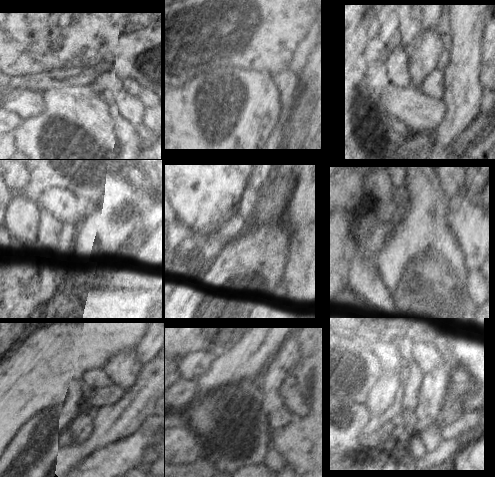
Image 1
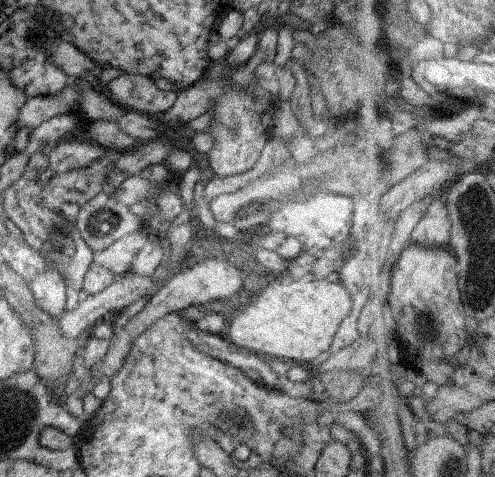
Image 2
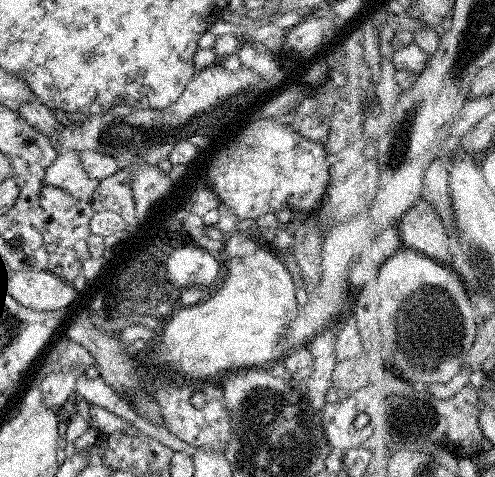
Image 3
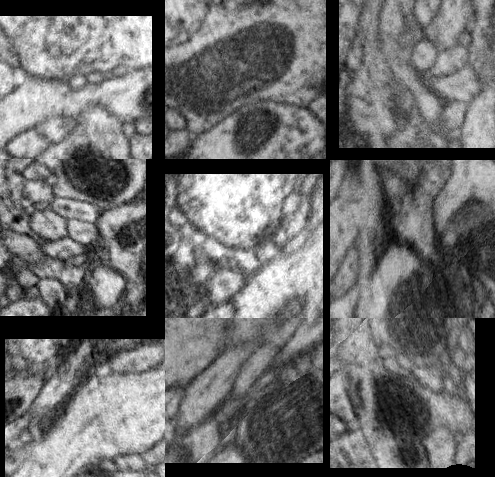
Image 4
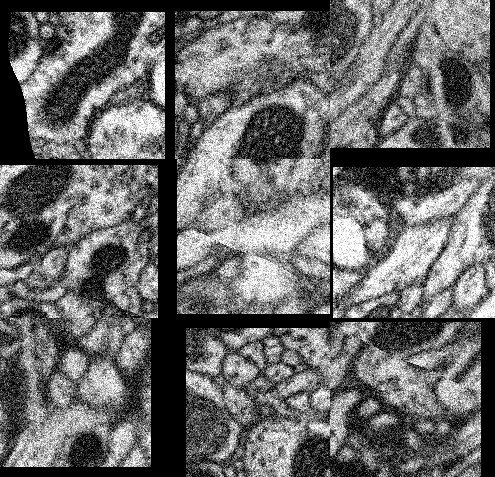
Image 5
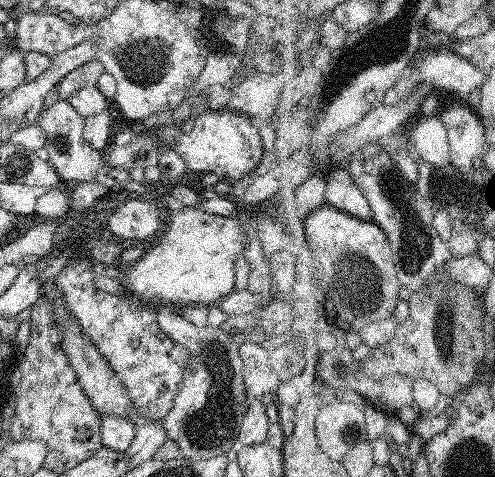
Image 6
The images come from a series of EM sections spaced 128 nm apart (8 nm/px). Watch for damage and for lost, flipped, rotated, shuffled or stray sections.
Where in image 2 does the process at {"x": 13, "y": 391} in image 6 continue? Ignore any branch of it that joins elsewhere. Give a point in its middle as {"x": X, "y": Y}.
{"x": 168, "y": 388}

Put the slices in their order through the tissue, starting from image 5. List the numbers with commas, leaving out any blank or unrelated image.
5, 1, 4, 3, 6, 2

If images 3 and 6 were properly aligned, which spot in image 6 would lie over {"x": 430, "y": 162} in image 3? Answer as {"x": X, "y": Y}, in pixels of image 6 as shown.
{"x": 357, "y": 126}

